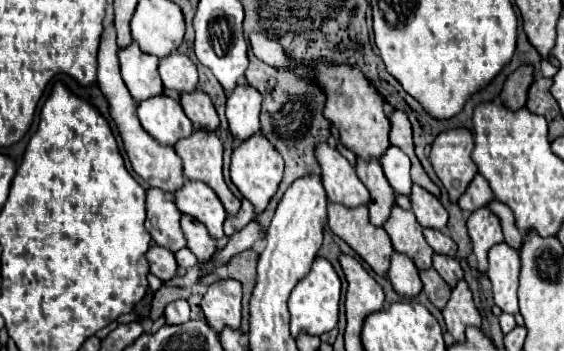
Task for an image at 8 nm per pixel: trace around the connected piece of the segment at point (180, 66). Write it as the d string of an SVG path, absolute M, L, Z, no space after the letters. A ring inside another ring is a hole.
M178 51L160 59L158 73L162 77L164 87L168 87L168 89L176 89L178 93L196 89L196 83L198 83L196 65Z

